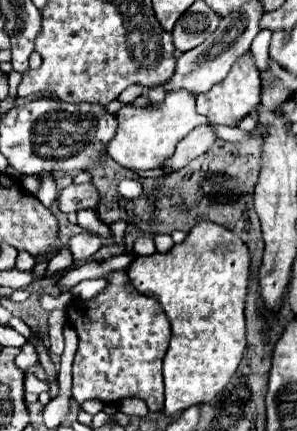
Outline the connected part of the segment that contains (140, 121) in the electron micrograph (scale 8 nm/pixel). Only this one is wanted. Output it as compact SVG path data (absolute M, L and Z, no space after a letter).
M181 89L181 91L167 91L161 103L149 103L147 107L133 107L133 105L121 107L117 113L117 133L109 141L107 153L125 169L137 169L137 171L157 169L165 159L173 155L175 145L199 125L211 125L215 131L215 137L219 139L245 141L245 133L241 129L213 125L203 115L199 115L195 111L195 95Z

